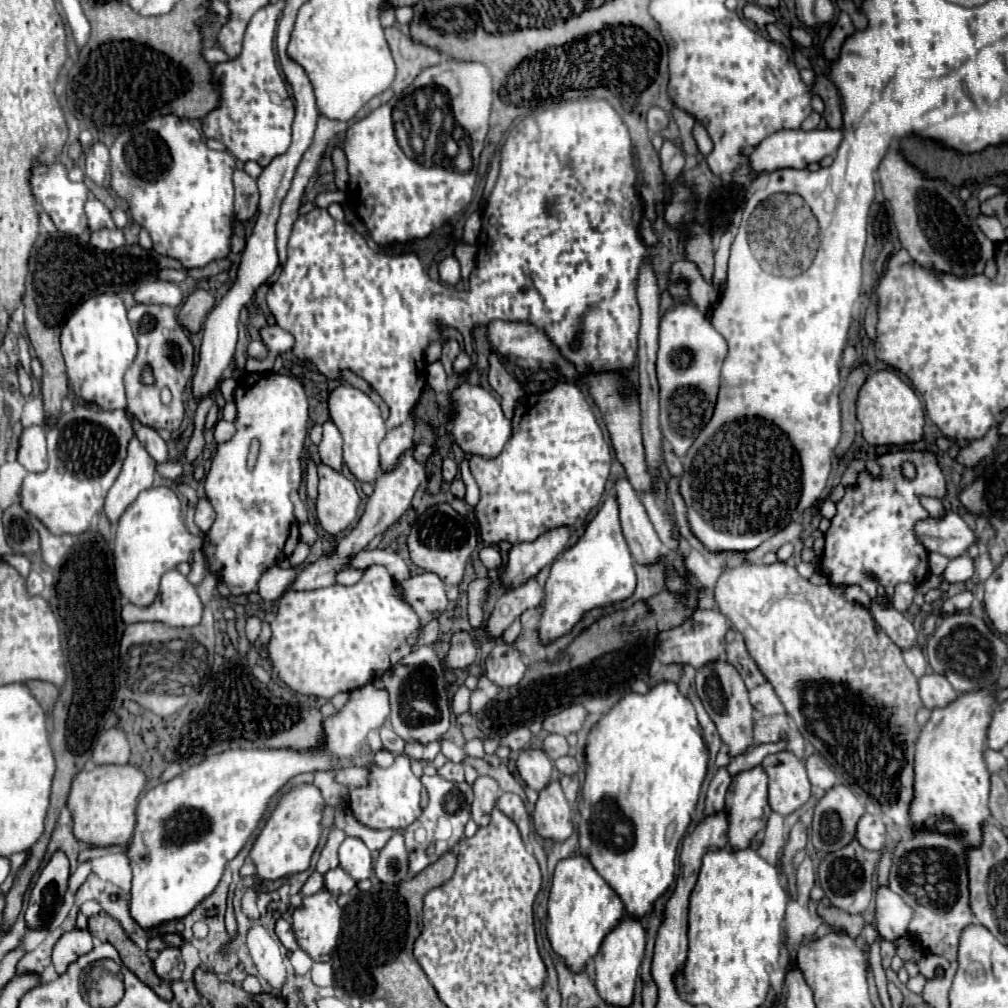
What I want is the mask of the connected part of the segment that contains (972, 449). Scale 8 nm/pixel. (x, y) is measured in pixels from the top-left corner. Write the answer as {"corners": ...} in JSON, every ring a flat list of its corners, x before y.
{"corners":[[993,427,983,439,961,447,955,461,965,467,975,467,985,455,989,455,997,447,997,441,999,441,999,433,997,433,997,427]]}

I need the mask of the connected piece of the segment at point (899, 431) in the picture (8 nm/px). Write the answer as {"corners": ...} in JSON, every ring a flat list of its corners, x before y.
{"corners":[[887,369,871,375,861,387,857,399,857,419,861,421,863,439,873,447,913,445,919,443,925,435,925,411,919,397,905,381]]}

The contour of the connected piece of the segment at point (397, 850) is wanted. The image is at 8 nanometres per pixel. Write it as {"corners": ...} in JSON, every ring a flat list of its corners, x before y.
{"corners":[[393,833,389,843,381,849,375,861,375,875,383,883,399,883,409,873,409,853,405,849,403,833]]}

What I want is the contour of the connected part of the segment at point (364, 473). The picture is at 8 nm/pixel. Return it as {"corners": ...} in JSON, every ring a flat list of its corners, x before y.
{"corners":[[341,385,329,395,329,417,337,425,337,429,343,435,343,461,349,467,349,471,361,481,361,483,373,483,377,475,381,473,379,463,379,443,387,433,385,421,381,417,379,407,359,389,351,385]]}

